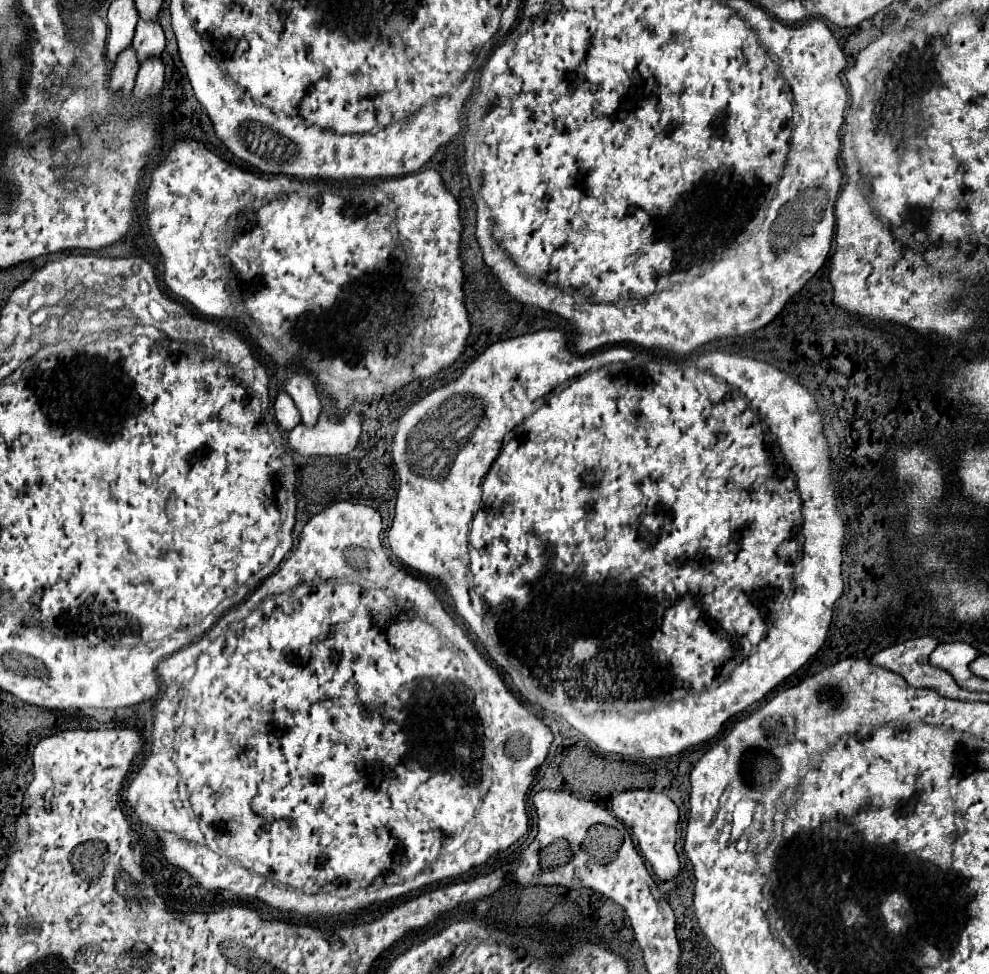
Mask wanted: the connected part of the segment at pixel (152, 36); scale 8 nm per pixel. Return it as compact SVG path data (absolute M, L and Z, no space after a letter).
M138 20L132 46L136 48L138 60L146 60L150 56L160 56L164 50L164 30L158 20Z

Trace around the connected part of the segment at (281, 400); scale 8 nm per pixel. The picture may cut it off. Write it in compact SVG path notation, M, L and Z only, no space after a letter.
M280 392L276 396L274 412L276 412L276 420L278 420L280 428L286 432L292 430L296 424L300 424L300 412L296 410L296 404L292 402L292 398L286 392Z

